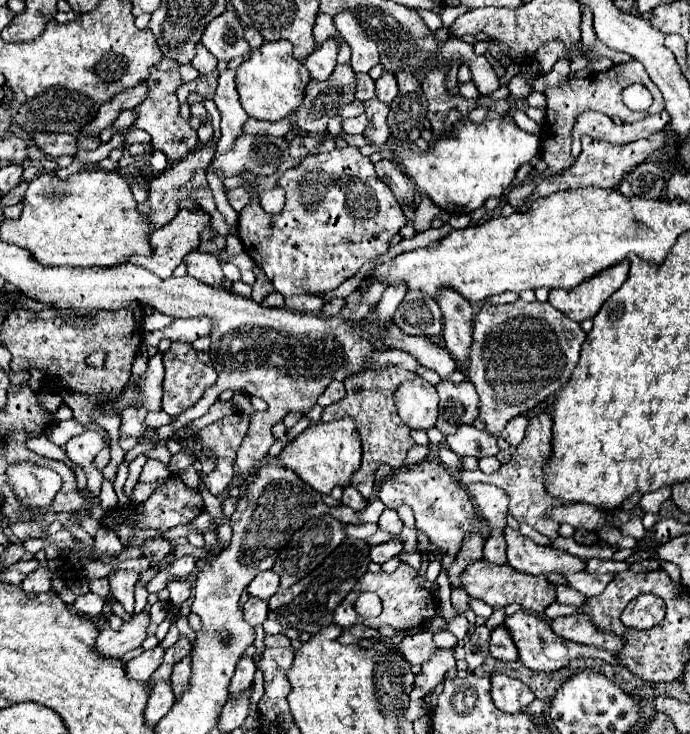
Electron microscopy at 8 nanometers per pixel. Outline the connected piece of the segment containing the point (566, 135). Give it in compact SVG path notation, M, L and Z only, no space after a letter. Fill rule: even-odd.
M630 60L626 64L618 64L618 66L612 66L610 70L606 72L598 72L598 74L590 74L586 78L570 78L566 84L562 86L556 86L556 88L546 88L544 96L548 100L548 106L546 106L546 118L544 118L544 124L542 124L542 132L540 132L540 156L542 160L548 164L548 168L536 176L534 180L528 180L520 186L512 186L506 194L506 202L510 206L514 206L516 210L522 208L522 204L528 200L528 196L534 192L538 180L546 178L546 176L552 176L552 174L560 174L564 172L564 168L570 168L574 164L572 156L570 156L570 142L572 142L571 130L574 124L574 120L586 112L586 110L598 110L598 112L604 112L606 116L610 118L620 118L622 122L636 122L636 120L642 120L646 116L646 112L632 112L624 106L622 102L622 88L634 84L634 82L640 82L644 84L646 88L652 90L652 96L654 96L654 104L650 106L650 114L656 114L656 112L662 112L664 110L664 100L662 100L662 94L660 90L654 86L654 82L650 80L650 76L646 74L644 66L638 62L638 60Z

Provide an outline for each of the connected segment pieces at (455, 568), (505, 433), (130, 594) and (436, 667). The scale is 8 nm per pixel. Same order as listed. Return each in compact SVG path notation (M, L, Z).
M472 530L468 532L468 536L464 538L464 544L454 560L454 564L448 568L448 574L450 574L450 586L460 586L460 580L458 580L458 574L464 572L466 566L470 566L472 562L476 560L482 560L482 548L484 548L484 542L486 538L478 532L478 530Z
M518 416L518 418L512 418L508 422L508 426L502 430L502 438L510 444L510 446L518 446L524 438L524 432L528 428L528 418L526 416Z
M120 568L112 570L108 576L114 598L124 606L128 614L134 614L134 584L138 582L138 578L140 578L140 572L134 572L134 570L128 572Z
M440 648L436 656L432 656L428 662L422 664L420 674L416 674L416 688L410 692L410 700L422 700L430 692L434 692L434 688L444 682L446 672L454 666L456 660L452 656L452 650Z

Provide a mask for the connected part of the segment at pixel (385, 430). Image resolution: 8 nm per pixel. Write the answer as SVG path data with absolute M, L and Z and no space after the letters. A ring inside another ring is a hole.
M388 368L388 370L380 370L380 372L354 374L354 376L344 380L344 386L346 386L346 392L348 392L346 398L324 408L322 420L336 420L336 418L350 416L354 420L356 428L358 428L358 434L360 434L360 440L362 440L362 466L360 466L360 470L356 470L352 474L350 484L364 498L370 498L372 492L374 492L376 470L382 464L388 464L394 470L402 468L408 450L414 446L414 440L410 436L410 428L398 418L398 412L396 412L396 406L394 406L394 390L404 380L412 380L412 378L416 378L416 374L402 370L402 368Z

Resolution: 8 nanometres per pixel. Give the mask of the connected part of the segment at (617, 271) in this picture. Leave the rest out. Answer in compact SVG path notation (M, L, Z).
M622 260L620 264L596 274L572 290L554 288L548 294L548 302L578 324L592 320L602 304L624 284L628 278L628 268L628 260Z

